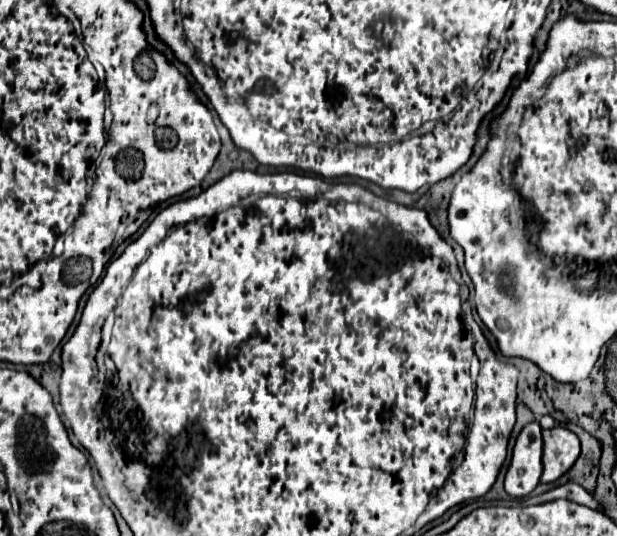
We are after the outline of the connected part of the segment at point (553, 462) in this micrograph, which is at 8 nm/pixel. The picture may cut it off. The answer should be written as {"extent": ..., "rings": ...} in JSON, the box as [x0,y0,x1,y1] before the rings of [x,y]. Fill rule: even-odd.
{"extent":[542,425,580,483],"rings":[[[562,425],[544,429],[542,439],[544,439],[542,483],[552,483],[574,465],[574,461],[580,455],[580,441],[572,431],[568,431]]]}

